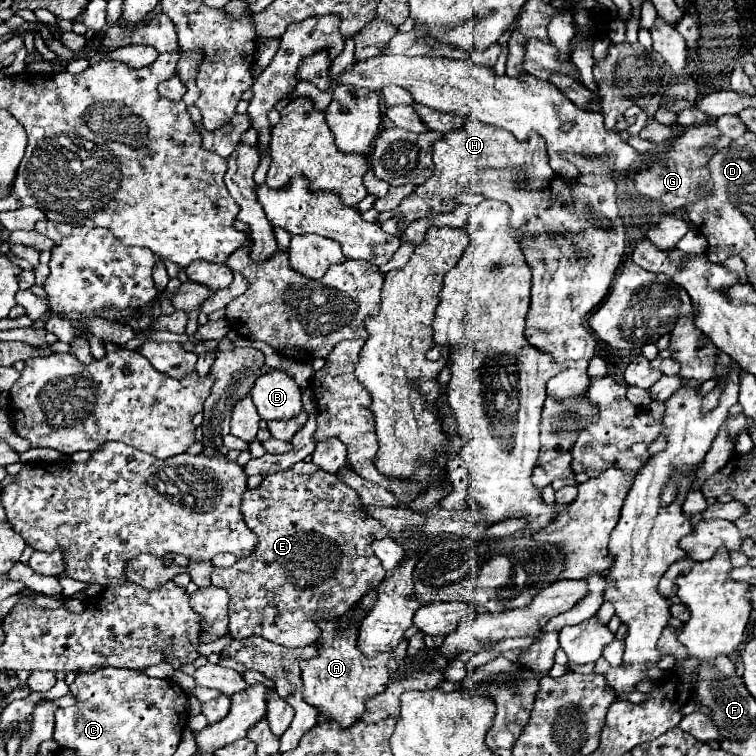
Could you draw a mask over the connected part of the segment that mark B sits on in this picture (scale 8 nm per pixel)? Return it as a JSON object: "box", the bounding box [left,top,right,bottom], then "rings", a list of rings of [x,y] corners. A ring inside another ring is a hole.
{"box":[250,370,302,420],"rings":[[[280,370],[260,376],[250,396],[262,420],[286,420],[294,418],[302,410],[300,388],[286,372]]]}

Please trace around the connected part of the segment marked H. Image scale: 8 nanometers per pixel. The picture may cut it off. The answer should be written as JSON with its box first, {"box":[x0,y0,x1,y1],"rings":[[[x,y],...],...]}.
{"box":[398,118,554,231],"rings":[[[470,118],[460,130],[446,132],[444,138],[434,144],[434,164],[436,164],[434,174],[424,184],[416,186],[416,190],[398,206],[398,212],[406,216],[406,218],[403,216],[399,223],[400,229],[405,231],[408,224],[416,220],[414,210],[418,208],[418,202],[420,202],[420,216],[418,218],[454,210],[454,206],[456,206],[454,196],[462,194],[464,186],[468,186],[468,169],[472,169],[472,166],[477,169],[482,169],[482,167],[492,169],[492,163],[497,169],[506,167],[518,169],[518,166],[522,166],[528,176],[530,190],[546,190],[550,174],[554,174],[554,170],[548,164],[546,142],[542,142],[542,136],[530,134],[530,138],[526,142],[518,142],[510,132],[480,124],[478,120]]]}

